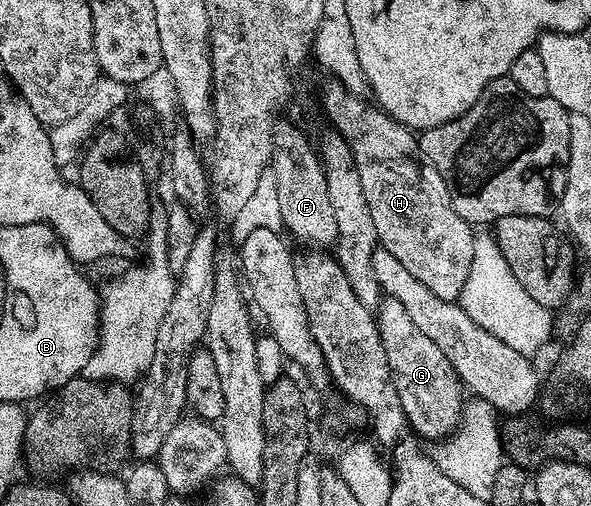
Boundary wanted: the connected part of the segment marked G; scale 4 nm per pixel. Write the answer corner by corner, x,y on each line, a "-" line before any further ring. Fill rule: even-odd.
382,296
375,310
379,339
383,339
383,351
387,351
387,363
399,391
399,403
405,412
408,428
418,438
440,443
454,432
461,423
463,408
463,386
457,372
447,363
447,355
439,351
439,346
427,339
423,331
407,316
403,303
394,297

